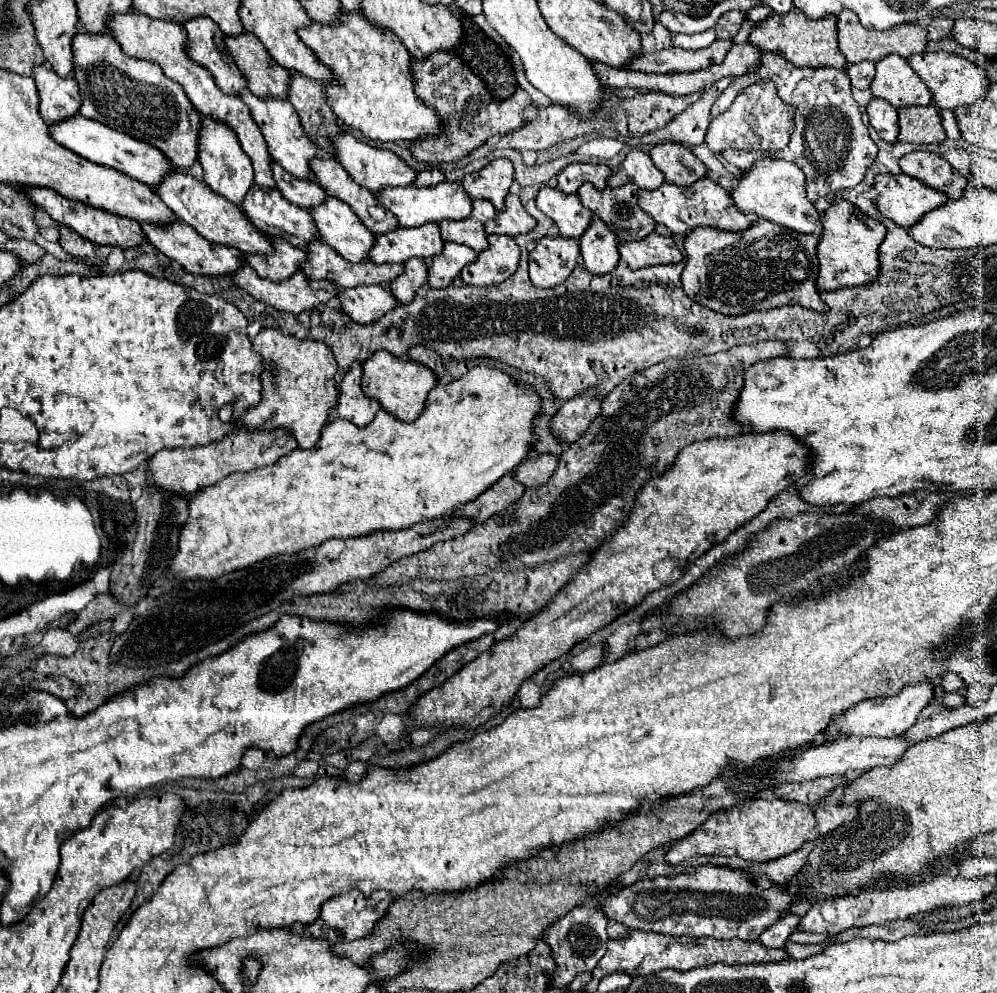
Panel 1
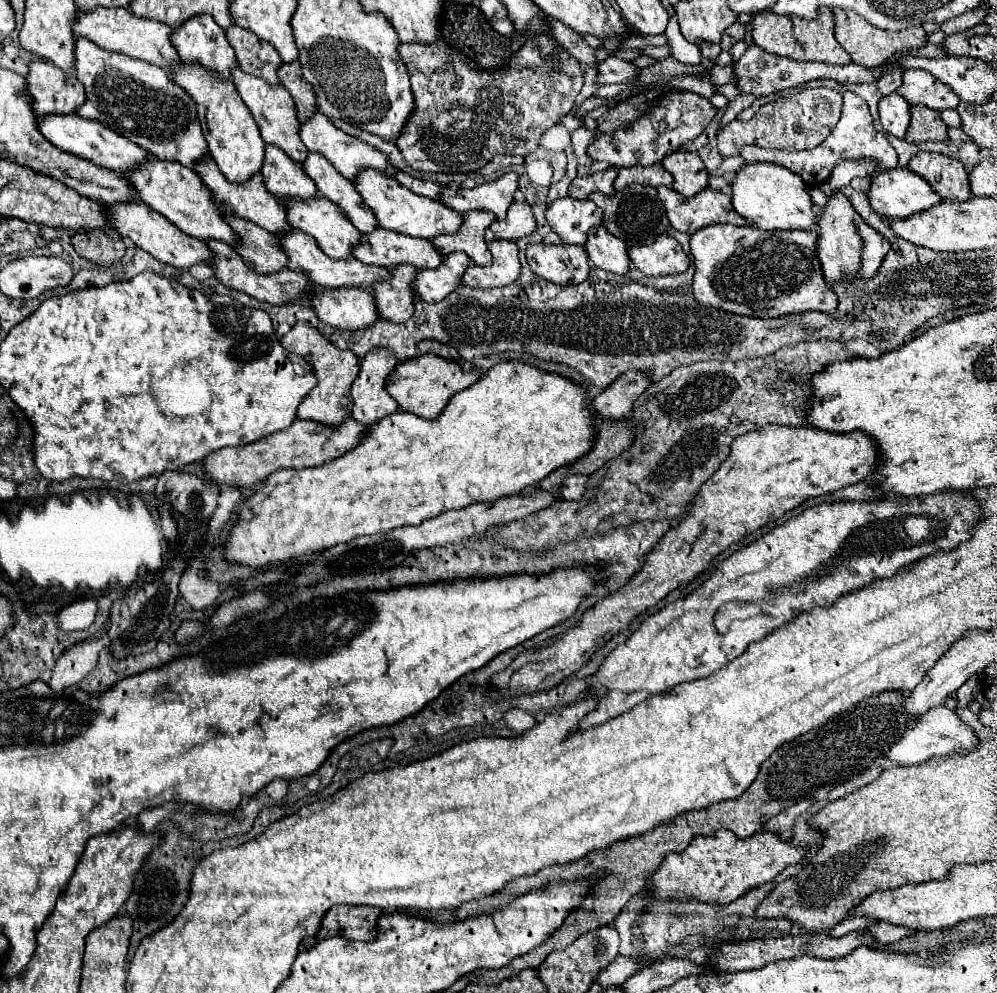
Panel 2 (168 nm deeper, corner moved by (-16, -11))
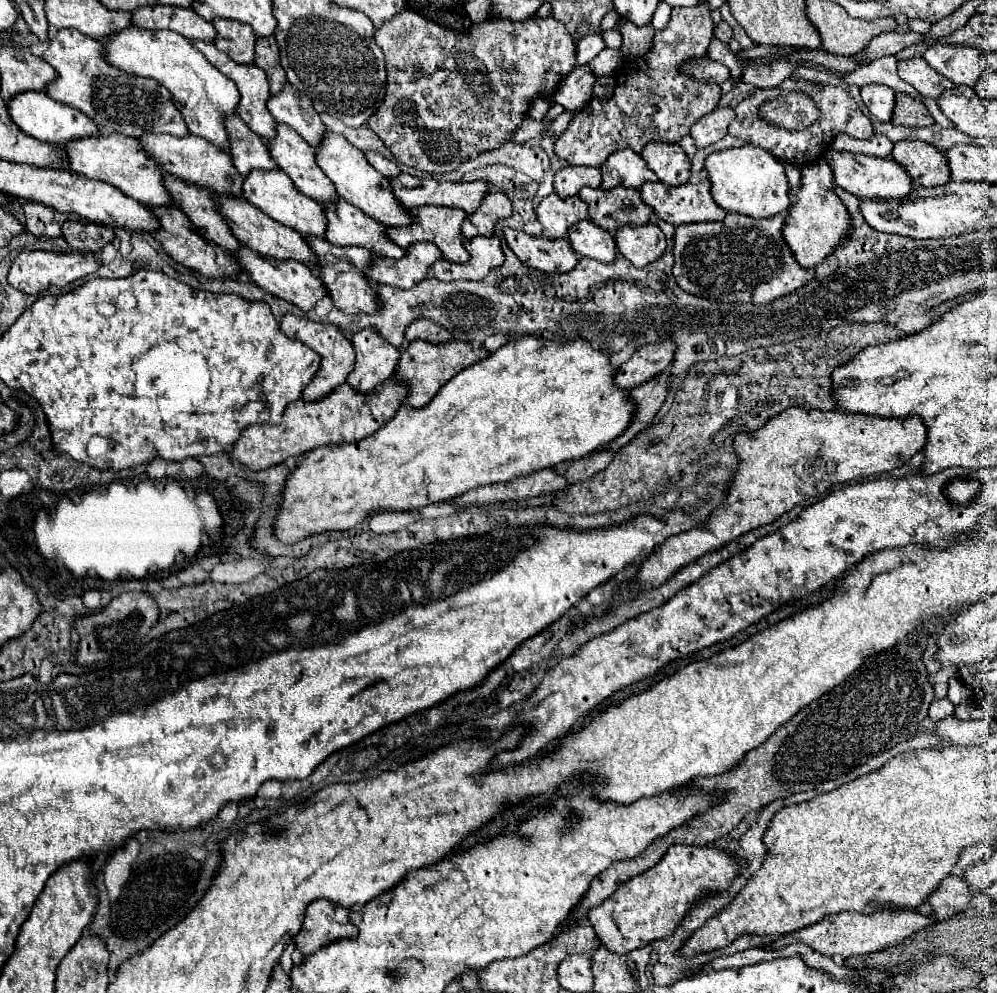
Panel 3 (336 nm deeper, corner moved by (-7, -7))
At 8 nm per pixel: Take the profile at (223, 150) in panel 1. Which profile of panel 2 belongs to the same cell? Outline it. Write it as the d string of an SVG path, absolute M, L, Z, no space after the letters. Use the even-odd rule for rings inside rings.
M180 59L180 63L172 71L172 81L196 101L198 121L202 125L208 151L218 163L220 171L228 177L228 181L242 183L258 173L260 163L264 161L264 141L260 139L260 129L250 109L242 103L234 83L220 79L216 71L210 71L200 63L188 63L184 59Z

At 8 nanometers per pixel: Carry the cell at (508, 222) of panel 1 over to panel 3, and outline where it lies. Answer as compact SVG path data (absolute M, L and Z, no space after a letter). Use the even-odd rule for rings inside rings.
M491 191L483 199L483 205L475 213L467 215L467 219L463 221L461 227L463 237L465 239L473 239L477 235L491 237L495 223L511 215L513 215L513 203L509 201L509 197L503 191Z

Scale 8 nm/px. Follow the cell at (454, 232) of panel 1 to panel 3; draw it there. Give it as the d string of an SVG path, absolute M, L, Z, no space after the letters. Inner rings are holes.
M419 207L419 209L411 209L411 213L415 215L417 223L411 225L411 227L391 227L389 229L389 237L391 241L395 241L399 247L407 249L411 243L423 243L423 241L429 241L429 243L435 243L443 257L447 261L453 261L453 263L467 263L467 259L471 257L467 253L467 249L463 247L465 239L463 239L463 233L459 231L459 227L463 225L463 219L465 219L465 211L459 211L459 209L453 209L453 207Z

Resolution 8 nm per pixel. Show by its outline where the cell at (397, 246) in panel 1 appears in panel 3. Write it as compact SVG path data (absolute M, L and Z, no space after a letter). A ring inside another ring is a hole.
M341 199L337 205L325 205L327 215L327 241L331 241L337 247L365 247L373 251L375 255L391 257L391 259L403 259L407 251L399 247L397 243L391 243L387 239L387 225L367 217L357 207L349 205Z

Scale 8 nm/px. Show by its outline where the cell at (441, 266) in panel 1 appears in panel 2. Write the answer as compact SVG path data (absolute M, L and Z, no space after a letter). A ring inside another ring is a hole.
M450 253L442 259L442 265L436 269L418 269L416 277L412 281L412 291L424 299L424 301L442 301L450 291L454 291L462 279L462 271L466 271L466 267L470 265L468 255L464 253Z

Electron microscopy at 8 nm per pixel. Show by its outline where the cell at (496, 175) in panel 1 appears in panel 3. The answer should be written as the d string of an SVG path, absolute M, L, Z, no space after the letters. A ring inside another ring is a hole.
M401 173L395 179L389 179L395 197L405 207L423 207L423 205L443 205L457 207L467 213L477 211L489 193L487 181L471 183L449 183L435 179L419 179L407 173Z

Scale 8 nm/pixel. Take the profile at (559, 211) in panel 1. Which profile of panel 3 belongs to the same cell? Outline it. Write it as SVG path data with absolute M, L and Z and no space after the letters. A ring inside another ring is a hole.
M551 193L541 199L535 213L543 225L543 237L563 239L571 225L587 219L587 203L583 203L579 195L561 199L557 193Z

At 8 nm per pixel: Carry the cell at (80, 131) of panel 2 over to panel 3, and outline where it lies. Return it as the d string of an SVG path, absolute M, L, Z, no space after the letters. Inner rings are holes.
M27 91L21 93L17 97L13 97L9 103L9 115L15 121L15 125L45 143L51 145L65 145L71 141L79 141L79 139L87 139L87 137L99 137L99 129L95 123L91 123L91 119L87 119L87 115L83 115L81 111L75 111L73 107L67 107L63 103L55 103L55 99L51 99L47 93L41 91Z

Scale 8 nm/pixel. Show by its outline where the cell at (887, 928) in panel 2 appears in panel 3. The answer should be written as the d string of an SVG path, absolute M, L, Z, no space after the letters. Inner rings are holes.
M949 875L947 879L943 879L939 889L927 899L927 903L931 905L931 919L943 921L955 915L957 911L965 911L971 903L971 897L961 875Z

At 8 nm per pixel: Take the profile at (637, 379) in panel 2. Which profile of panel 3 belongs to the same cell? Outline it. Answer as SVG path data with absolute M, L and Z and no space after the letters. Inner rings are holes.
M665 341L665 343L651 343L641 347L639 351L633 353L633 357L623 363L617 373L615 373L615 387L621 387L623 391L631 391L645 383L647 379L653 379L655 375L663 373L671 361L673 361L673 351L675 343Z

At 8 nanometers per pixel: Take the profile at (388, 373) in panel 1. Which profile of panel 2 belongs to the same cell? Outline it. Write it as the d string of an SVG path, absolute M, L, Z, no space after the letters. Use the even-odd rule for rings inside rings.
M426 353L426 355L418 355L416 359L408 359L404 363L398 363L396 369L388 377L386 391L398 401L398 405L404 411L410 411L422 419L434 419L442 413L442 407L448 403L448 399L454 393L476 383L480 379L480 375L482 373L474 367L464 371L458 361L448 361L444 357Z

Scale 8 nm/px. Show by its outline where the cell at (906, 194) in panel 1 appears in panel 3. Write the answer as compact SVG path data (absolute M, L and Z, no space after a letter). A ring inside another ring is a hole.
M837 151L825 153L825 159L833 169L835 183L859 199L903 199L907 197L907 193L913 191L911 177L897 163L893 163L893 159L851 155L851 153L837 153Z

